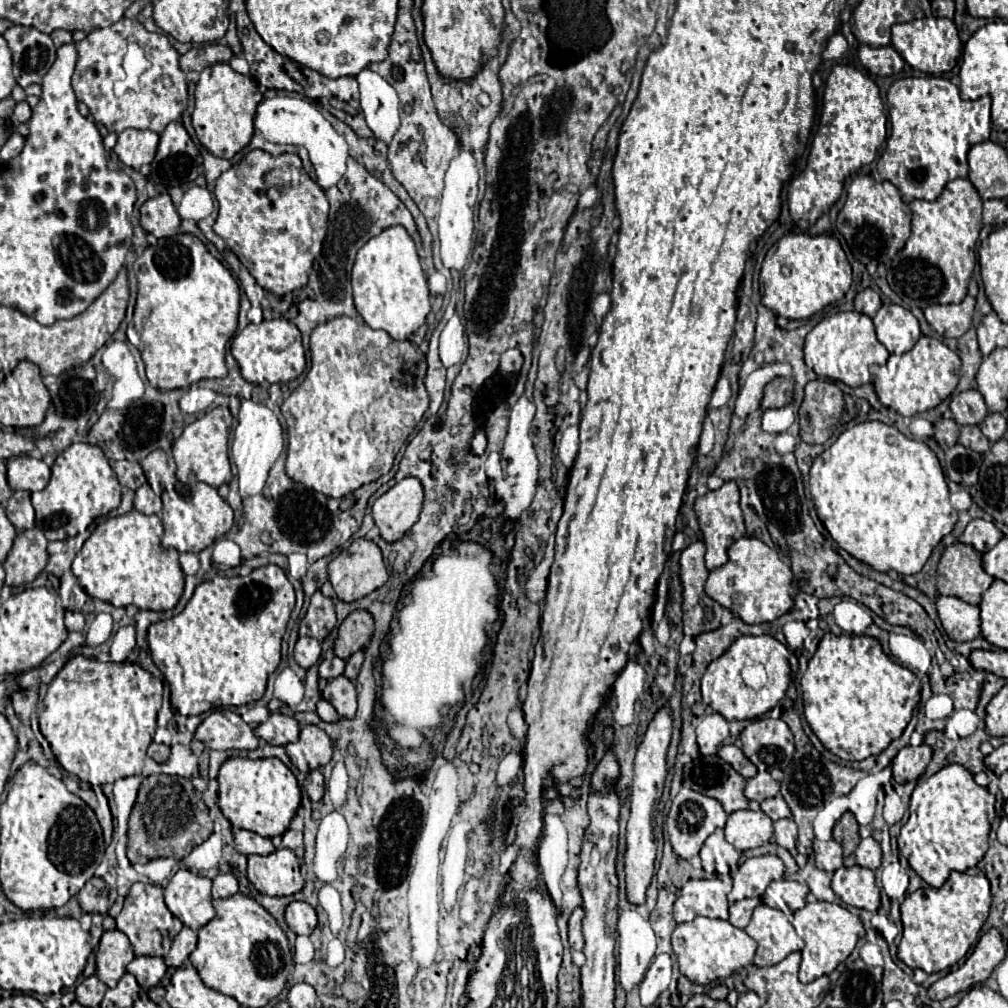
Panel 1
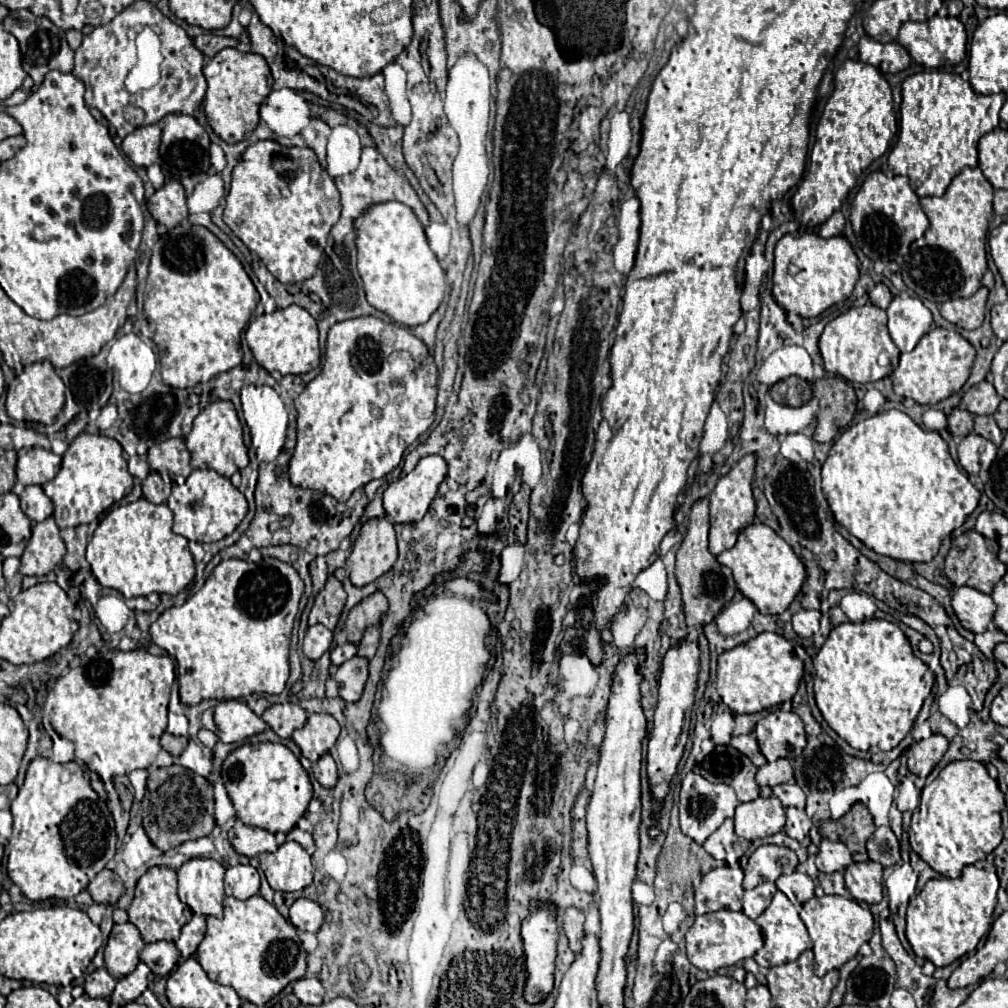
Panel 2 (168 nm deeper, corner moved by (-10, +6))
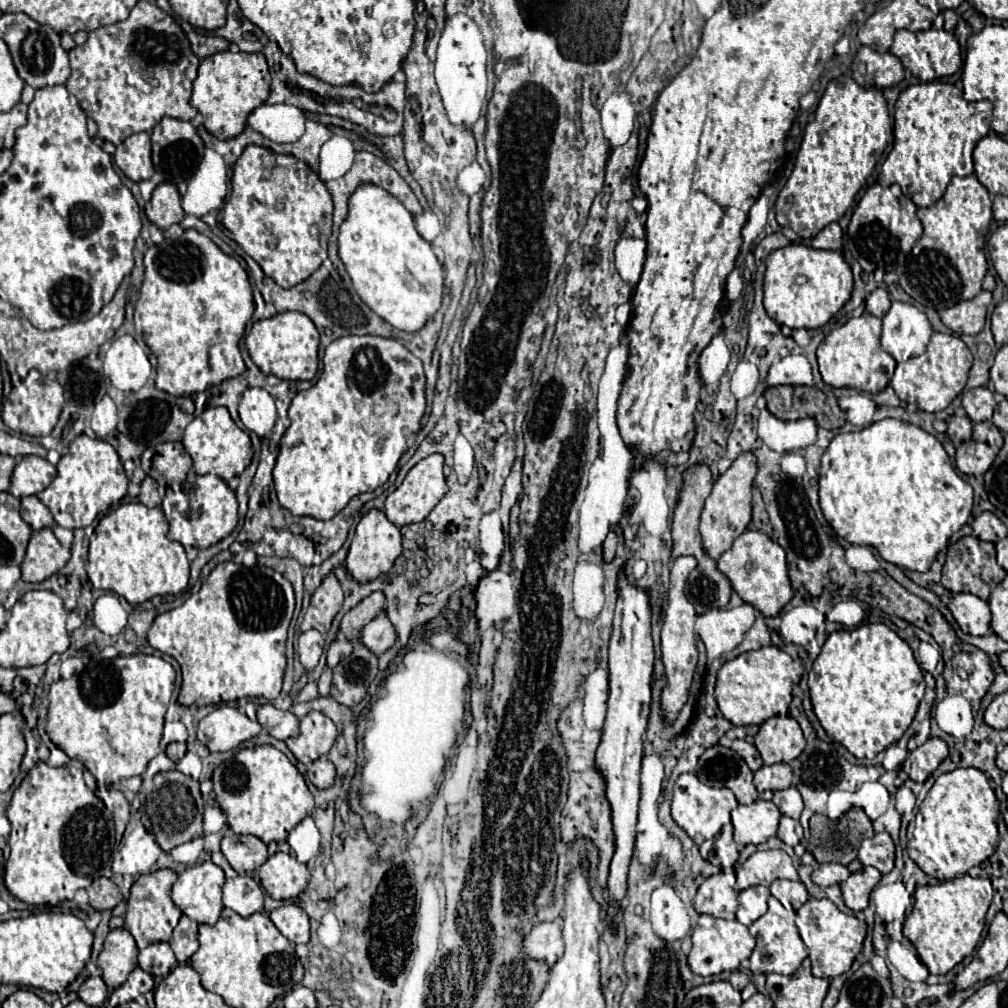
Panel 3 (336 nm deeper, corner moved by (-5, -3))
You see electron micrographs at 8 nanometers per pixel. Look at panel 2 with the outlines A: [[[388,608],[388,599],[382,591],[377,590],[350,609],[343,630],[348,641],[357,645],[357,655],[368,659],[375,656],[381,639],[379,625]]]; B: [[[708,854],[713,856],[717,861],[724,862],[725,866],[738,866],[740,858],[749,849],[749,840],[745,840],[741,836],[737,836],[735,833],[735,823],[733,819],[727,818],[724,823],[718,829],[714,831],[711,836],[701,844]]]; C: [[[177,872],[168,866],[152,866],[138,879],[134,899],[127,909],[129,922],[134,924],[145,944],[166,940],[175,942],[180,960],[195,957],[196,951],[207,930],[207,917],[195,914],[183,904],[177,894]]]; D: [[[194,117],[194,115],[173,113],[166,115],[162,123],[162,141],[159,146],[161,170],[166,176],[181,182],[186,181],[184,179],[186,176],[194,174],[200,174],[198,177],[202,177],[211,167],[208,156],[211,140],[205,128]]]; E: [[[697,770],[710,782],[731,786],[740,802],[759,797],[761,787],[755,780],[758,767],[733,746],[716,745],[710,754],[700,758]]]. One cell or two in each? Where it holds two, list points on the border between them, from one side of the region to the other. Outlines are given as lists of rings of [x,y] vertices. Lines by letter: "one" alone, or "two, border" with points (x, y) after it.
A: two, border (378, 625), (369, 625), (364, 630), (357, 645)
B: one
C: two, border (193, 913), (180, 929), (175, 943)
D: one
E: one

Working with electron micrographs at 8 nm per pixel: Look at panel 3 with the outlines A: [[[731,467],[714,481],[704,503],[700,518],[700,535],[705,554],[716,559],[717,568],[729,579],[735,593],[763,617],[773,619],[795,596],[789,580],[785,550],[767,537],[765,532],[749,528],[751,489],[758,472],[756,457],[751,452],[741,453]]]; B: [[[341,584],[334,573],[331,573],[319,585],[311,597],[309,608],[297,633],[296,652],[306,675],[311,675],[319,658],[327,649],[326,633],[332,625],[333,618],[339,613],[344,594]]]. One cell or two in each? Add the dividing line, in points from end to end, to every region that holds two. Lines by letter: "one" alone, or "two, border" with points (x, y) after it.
A: two, border (748, 526), (731, 546), (716, 559)
B: two, border (300, 632), (314, 628), (325, 636)

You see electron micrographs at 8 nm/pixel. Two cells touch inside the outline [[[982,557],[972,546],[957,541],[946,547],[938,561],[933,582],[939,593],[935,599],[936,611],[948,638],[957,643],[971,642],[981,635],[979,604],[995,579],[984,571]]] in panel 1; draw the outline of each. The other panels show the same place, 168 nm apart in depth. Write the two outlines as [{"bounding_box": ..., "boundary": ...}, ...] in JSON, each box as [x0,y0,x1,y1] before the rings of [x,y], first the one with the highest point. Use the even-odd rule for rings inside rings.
[{"bounding_box":[933,542,995,606],"boundary":[[[963,542],[948,545],[939,558],[933,582],[939,595],[955,596],[972,606],[979,606],[982,594],[995,579],[984,571],[982,557]]]},{"bounding_box":[935,596,981,642],"boundary":[[[941,596],[935,599],[937,615],[950,640],[971,642],[981,635],[979,606],[972,606],[955,596]]]}]

